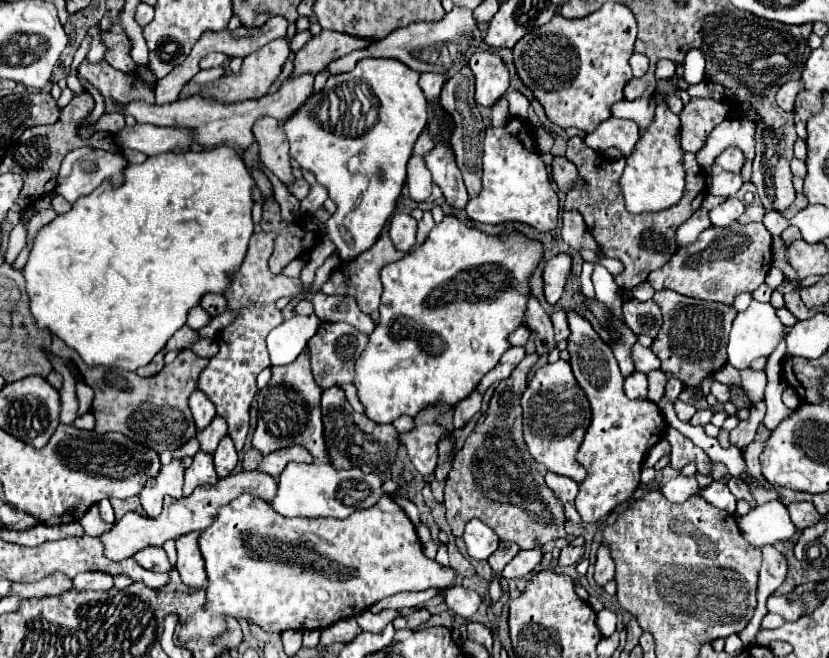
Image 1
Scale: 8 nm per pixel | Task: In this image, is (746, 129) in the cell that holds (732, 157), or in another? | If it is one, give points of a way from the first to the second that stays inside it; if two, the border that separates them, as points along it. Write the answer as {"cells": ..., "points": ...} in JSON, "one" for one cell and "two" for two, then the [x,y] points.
{"cells":"two","points":[[713,165],[719,153],[722,153],[727,147],[740,148],[747,161]]}

